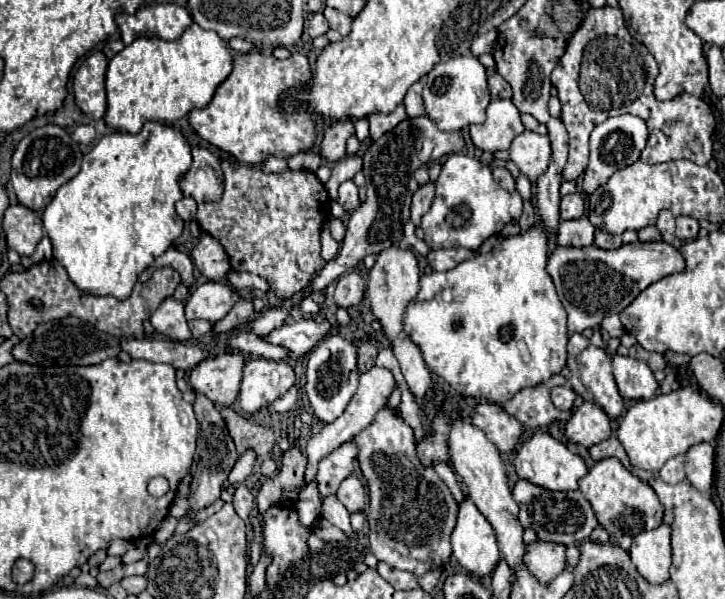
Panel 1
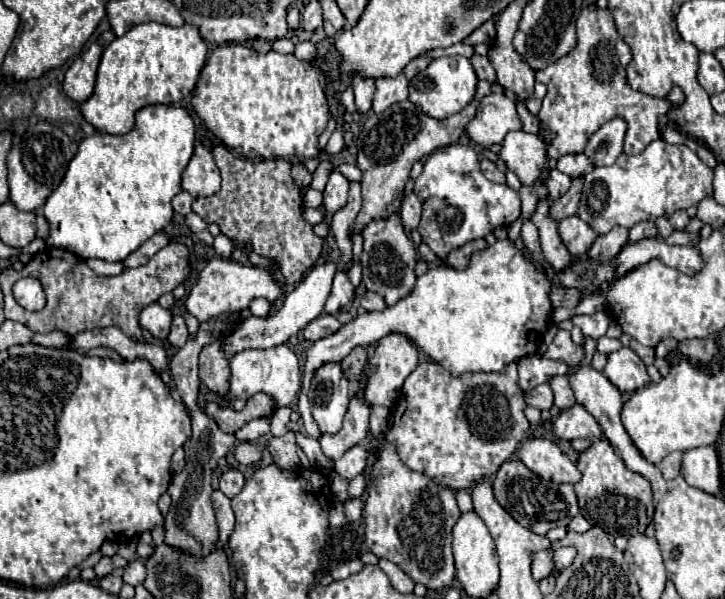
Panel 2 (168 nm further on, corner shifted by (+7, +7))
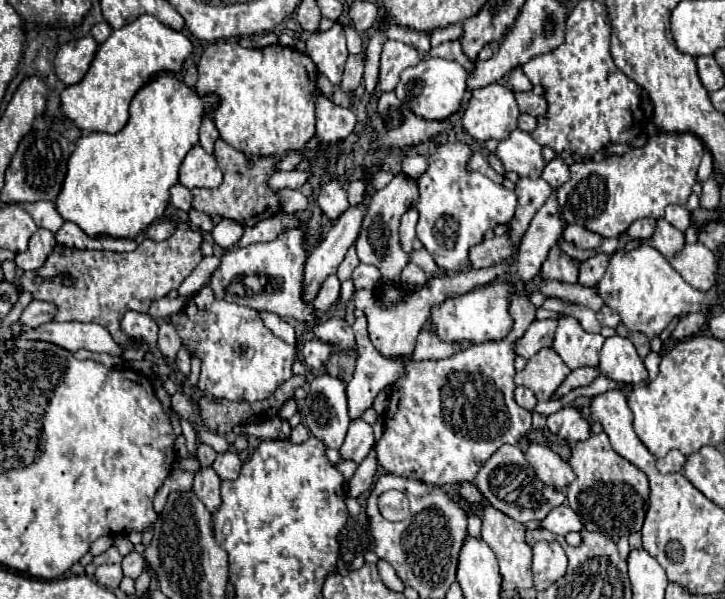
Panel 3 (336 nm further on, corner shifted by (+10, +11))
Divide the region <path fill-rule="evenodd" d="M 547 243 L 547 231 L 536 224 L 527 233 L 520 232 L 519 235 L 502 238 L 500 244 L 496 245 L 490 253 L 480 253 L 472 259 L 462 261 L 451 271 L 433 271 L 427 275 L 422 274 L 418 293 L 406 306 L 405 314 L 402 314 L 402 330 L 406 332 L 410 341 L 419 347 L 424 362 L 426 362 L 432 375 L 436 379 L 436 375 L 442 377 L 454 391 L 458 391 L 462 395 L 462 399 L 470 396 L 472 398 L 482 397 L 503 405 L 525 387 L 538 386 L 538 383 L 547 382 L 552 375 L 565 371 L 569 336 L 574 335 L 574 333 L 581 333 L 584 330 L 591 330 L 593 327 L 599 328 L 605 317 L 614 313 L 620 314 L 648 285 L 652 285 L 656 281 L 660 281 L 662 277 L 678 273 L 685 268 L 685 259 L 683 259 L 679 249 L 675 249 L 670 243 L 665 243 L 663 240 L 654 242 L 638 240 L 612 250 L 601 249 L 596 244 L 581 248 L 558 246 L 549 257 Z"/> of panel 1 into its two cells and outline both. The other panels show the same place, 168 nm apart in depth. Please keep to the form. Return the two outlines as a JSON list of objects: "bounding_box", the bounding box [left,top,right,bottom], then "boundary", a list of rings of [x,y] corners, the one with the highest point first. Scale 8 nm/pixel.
[{"bounding_box":[402,224,567,405],"boundary":[[[536,224],[527,233],[502,238],[490,253],[462,261],[451,271],[422,274],[418,293],[402,314],[402,330],[419,347],[432,375],[442,377],[462,399],[482,397],[503,405],[525,387],[565,371],[567,314],[547,272],[547,243],[547,231]]]},{"bounding_box":[547,240,685,336],"boundary":[[[638,240],[612,250],[601,249],[596,244],[581,248],[558,246],[555,249],[547,259],[547,272],[566,310],[569,336],[599,328],[605,317],[620,314],[648,285],[685,268],[685,259],[679,249],[663,240]]]}]

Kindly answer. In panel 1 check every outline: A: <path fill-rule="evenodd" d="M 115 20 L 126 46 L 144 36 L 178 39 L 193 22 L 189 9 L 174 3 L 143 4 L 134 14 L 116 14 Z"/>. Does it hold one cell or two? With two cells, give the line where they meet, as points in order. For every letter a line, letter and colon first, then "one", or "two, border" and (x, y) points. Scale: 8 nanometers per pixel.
A: one

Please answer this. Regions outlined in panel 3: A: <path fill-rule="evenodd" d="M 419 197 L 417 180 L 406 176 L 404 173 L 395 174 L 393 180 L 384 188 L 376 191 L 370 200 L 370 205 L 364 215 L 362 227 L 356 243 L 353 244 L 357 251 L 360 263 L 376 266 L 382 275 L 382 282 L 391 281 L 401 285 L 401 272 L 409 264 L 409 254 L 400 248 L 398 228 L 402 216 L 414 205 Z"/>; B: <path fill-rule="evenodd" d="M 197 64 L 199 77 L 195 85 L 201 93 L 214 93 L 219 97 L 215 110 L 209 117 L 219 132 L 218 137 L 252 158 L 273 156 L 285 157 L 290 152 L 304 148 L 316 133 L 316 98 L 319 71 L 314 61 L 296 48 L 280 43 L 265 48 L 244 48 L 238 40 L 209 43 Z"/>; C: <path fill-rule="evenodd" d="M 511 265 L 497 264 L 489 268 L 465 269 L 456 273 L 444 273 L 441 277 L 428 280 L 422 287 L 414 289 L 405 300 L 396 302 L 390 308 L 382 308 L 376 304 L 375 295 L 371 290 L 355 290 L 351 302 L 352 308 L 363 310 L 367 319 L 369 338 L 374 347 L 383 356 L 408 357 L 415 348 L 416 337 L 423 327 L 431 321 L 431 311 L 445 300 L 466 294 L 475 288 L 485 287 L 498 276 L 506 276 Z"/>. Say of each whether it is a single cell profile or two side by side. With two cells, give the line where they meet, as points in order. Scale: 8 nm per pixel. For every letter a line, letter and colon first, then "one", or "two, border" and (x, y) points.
A: one
B: one
C: one

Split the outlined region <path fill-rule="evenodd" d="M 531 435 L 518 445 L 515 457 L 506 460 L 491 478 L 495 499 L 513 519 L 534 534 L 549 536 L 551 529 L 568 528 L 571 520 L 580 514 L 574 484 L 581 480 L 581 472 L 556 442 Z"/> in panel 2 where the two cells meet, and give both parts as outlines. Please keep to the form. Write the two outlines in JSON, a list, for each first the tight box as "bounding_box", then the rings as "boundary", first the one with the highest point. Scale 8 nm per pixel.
[{"bounding_box":[515,435,581,485],"boundary":[[[531,435],[518,445],[515,458],[521,460],[531,472],[544,481],[569,483],[574,485],[581,480],[581,472],[567,454],[560,450],[556,442],[538,435]]]},{"bounding_box":[491,457,580,536],"boundary":[[[515,457],[503,462],[491,481],[497,502],[511,514],[515,521],[524,528],[529,528],[534,534],[549,536],[553,528],[559,526],[568,528],[571,520],[580,514],[574,485],[544,481]]]}]

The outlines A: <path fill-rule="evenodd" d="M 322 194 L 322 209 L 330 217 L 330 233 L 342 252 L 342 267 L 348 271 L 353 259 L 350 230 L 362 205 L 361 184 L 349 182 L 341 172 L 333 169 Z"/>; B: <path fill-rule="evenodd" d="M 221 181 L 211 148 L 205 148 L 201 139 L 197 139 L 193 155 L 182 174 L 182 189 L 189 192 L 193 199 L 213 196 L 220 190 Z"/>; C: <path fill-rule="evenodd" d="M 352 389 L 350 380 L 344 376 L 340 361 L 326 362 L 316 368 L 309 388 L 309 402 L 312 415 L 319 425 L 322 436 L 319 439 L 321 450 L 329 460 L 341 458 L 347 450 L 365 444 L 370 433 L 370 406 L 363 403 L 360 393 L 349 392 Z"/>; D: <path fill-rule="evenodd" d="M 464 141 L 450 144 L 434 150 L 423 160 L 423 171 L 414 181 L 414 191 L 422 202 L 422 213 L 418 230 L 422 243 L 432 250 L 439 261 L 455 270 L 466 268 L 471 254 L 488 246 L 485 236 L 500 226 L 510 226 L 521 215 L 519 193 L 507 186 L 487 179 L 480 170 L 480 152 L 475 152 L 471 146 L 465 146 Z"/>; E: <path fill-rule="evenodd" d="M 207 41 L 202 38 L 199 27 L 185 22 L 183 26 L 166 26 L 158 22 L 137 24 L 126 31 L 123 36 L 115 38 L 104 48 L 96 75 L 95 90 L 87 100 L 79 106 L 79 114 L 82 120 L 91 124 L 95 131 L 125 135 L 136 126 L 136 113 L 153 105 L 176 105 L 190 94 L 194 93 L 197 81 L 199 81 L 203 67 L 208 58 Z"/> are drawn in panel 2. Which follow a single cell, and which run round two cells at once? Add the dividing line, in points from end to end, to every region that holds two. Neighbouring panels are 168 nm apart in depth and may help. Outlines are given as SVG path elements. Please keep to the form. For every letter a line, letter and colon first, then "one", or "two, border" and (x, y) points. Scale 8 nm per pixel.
A: two, border (350, 182), (346, 201), (329, 216)
B: one
C: two, border (351, 393), (349, 403), (337, 431), (322, 434)
D: two, border (483, 239), (477, 238), (466, 241), (459, 247), (449, 251), (440, 260)
E: one

